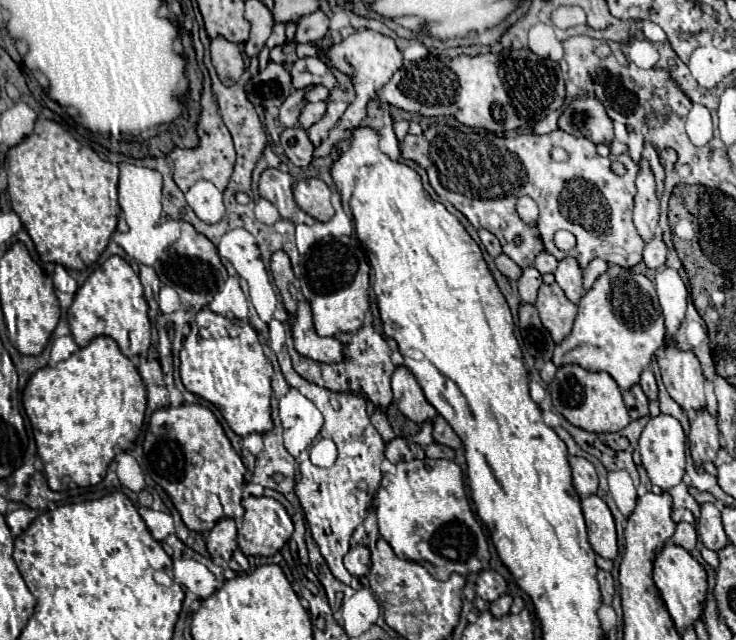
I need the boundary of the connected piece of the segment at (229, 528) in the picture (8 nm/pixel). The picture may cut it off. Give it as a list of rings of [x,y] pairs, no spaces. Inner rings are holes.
[[[220,519],[214,529],[206,537],[206,547],[210,557],[222,557],[224,561],[230,561],[232,553],[238,549],[236,543],[236,525],[234,519]]]

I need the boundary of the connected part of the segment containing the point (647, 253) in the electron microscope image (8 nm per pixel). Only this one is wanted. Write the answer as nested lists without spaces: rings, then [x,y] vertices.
[[[654,237],[650,243],[644,247],[644,263],[648,269],[660,269],[666,261],[666,245],[662,237]]]

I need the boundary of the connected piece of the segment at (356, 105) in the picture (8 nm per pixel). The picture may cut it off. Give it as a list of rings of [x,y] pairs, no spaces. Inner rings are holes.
[[[356,31],[352,33],[350,37],[342,39],[340,43],[336,45],[330,45],[326,47],[326,53],[324,57],[330,61],[330,67],[336,67],[338,71],[342,71],[344,75],[348,75],[348,65],[352,69],[350,73],[350,79],[354,83],[354,89],[356,92],[356,99],[349,104],[346,112],[336,123],[340,125],[350,125],[350,123],[356,123],[356,121],[363,121],[366,118],[366,106],[368,101],[376,95],[376,91],[386,85],[390,81],[390,77],[402,67],[402,53],[396,49],[394,41],[390,37],[384,37],[376,31]]]

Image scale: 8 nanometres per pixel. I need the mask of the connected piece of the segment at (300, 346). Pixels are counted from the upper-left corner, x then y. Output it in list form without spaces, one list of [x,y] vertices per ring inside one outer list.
[[[306,301],[298,303],[298,315],[292,323],[292,337],[296,351],[308,359],[322,363],[342,363],[346,359],[344,345],[336,337],[320,337],[314,331],[310,305],[306,305]]]

